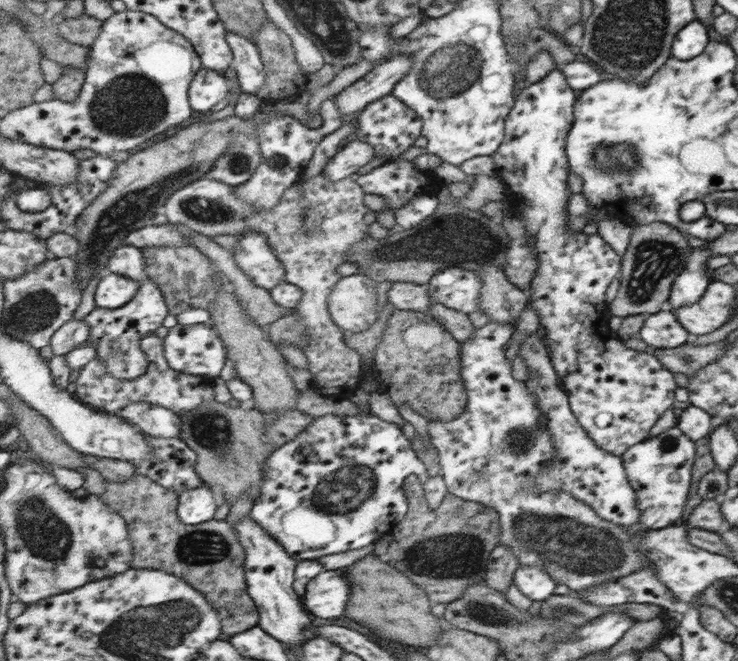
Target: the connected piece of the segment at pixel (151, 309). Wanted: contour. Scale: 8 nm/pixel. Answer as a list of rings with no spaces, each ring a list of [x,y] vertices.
[[[146,277],[138,296],[128,305],[121,309],[97,307],[87,316],[87,322],[93,327],[92,338],[88,342],[98,347],[98,358],[106,361],[106,367],[112,375],[121,379],[137,379],[148,372],[151,363],[142,348],[142,341],[156,334],[156,330],[164,326],[164,320],[170,315],[169,302],[162,286],[156,279]]]

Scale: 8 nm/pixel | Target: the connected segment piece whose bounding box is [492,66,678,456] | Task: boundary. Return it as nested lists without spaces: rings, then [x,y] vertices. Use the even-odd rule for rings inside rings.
[[[560,66],[552,70],[543,81],[532,86],[528,85],[516,96],[516,105],[506,118],[505,140],[492,157],[498,168],[495,177],[506,189],[504,200],[512,200],[516,204],[514,208],[509,207],[509,209],[528,231],[530,245],[536,253],[538,268],[532,276],[528,293],[530,304],[540,318],[540,326],[545,329],[558,382],[568,395],[569,404],[578,422],[586,429],[586,433],[594,438],[594,443],[610,453],[622,456],[630,446],[646,439],[656,421],[676,402],[674,392],[678,384],[672,371],[652,352],[628,350],[618,340],[614,338],[606,340],[600,334],[604,332],[604,326],[608,326],[606,318],[611,318],[608,306],[604,302],[604,292],[620,272],[620,256],[598,233],[572,234],[570,230],[568,196],[572,196],[572,192],[568,192],[566,188],[569,159],[566,158],[565,148],[566,139],[576,117],[573,114],[573,107],[576,105],[578,95],[569,87],[569,82],[561,72]],[[521,203],[524,203],[523,209],[519,208]]]

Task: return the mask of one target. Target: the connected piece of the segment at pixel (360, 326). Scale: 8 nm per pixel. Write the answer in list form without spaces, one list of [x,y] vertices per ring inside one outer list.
[[[364,273],[353,274],[341,277],[330,292],[331,318],[344,332],[368,330],[379,318],[378,291],[374,281]]]

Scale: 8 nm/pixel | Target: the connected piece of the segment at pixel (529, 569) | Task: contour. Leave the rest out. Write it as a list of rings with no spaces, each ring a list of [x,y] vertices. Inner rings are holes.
[[[521,566],[514,573],[513,584],[532,601],[544,601],[553,596],[557,582],[539,566]]]

